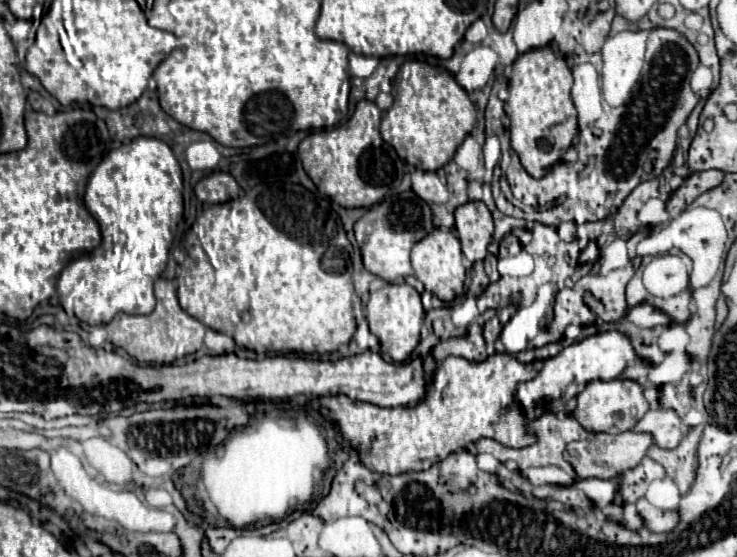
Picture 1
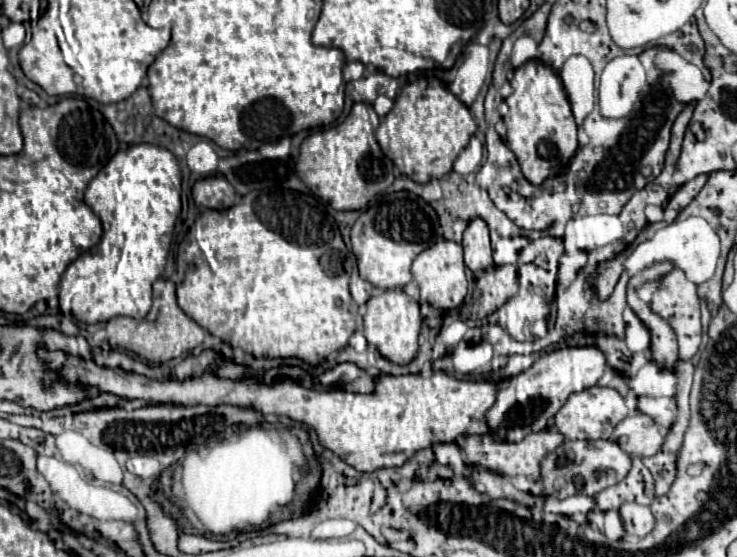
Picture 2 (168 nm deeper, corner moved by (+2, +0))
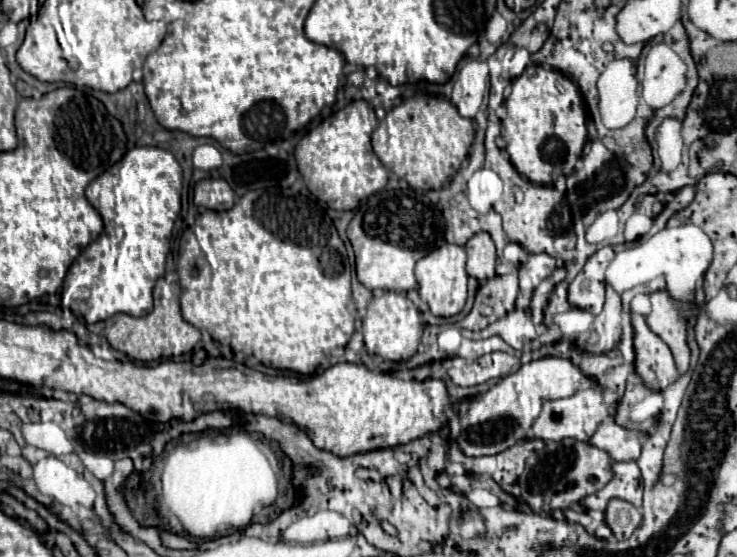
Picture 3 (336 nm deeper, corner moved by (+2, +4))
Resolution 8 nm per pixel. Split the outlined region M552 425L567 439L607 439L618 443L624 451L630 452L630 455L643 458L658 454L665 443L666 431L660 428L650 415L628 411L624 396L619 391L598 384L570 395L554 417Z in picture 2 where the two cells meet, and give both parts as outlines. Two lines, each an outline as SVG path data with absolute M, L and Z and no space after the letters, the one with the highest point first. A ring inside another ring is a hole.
M597 384L594 387L570 395L562 409L554 417L552 425L560 433L563 433L567 439L609 440L618 423L621 423L629 413L630 411L628 411L628 407L624 403L624 396L619 391L611 387L598 386Z
M632 411L618 423L609 440L618 443L630 455L646 458L662 450L665 434L650 415Z

